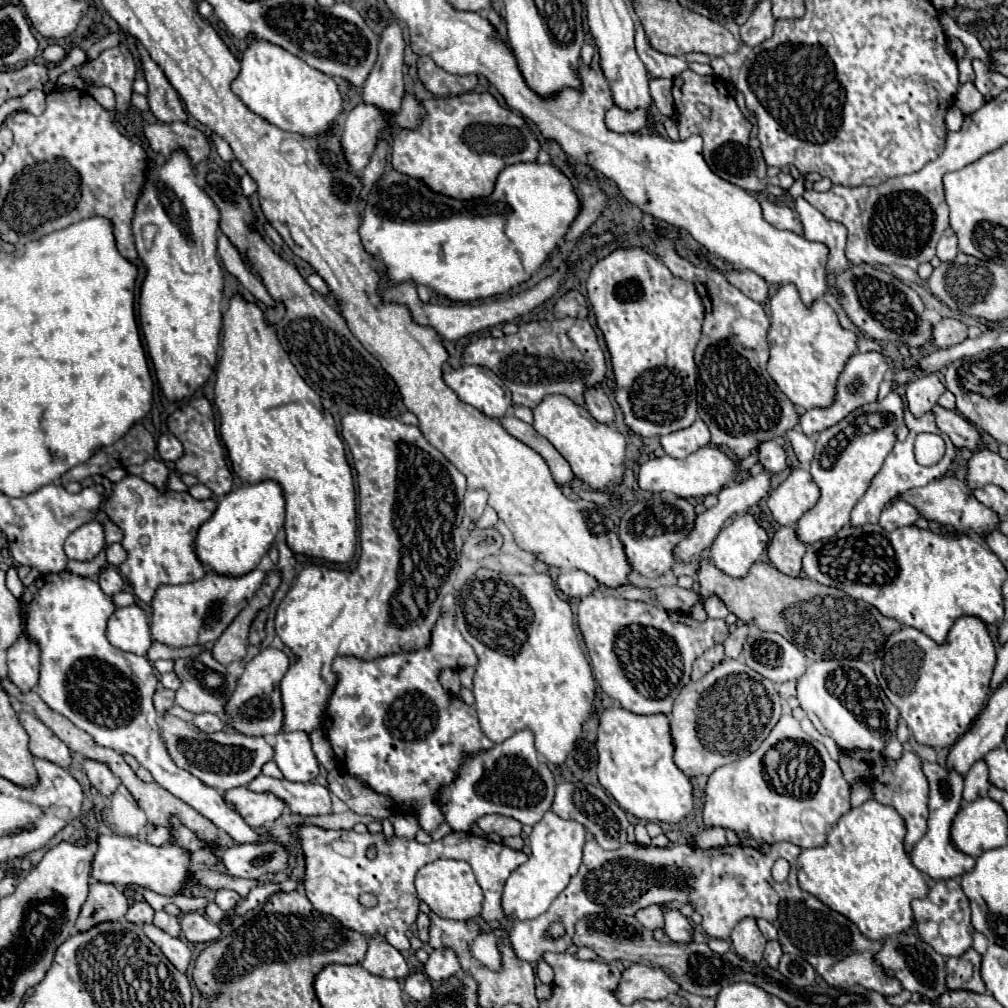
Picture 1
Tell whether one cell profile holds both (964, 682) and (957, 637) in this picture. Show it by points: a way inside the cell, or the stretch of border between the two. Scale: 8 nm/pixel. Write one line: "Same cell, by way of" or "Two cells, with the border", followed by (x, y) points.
Same cell, by way of (959, 658)

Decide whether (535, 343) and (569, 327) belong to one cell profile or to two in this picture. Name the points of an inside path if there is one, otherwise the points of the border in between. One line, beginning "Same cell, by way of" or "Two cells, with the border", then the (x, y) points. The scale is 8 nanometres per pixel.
Same cell, by way of (552, 333)

